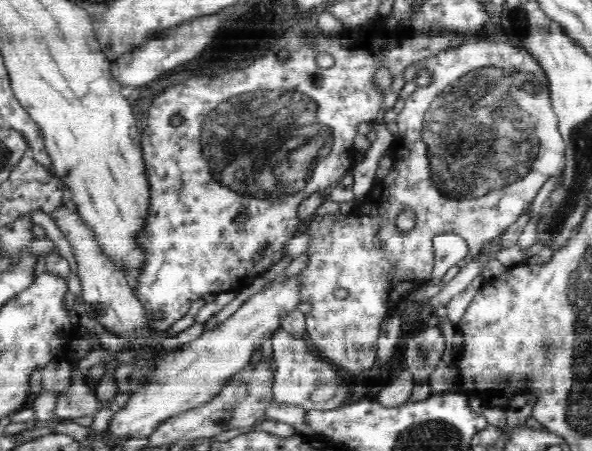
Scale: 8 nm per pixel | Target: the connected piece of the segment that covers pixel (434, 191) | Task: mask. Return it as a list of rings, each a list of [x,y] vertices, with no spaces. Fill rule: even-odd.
[[[469,39],[466,44],[458,48],[444,50],[436,56],[430,56],[430,59],[424,60],[424,70],[430,72],[433,76],[432,82],[428,86],[416,87],[414,92],[405,100],[404,109],[395,121],[398,125],[398,135],[389,148],[393,166],[384,176],[378,180],[372,190],[362,198],[362,202],[352,203],[348,208],[343,209],[336,214],[325,214],[323,216],[312,216],[306,225],[300,230],[310,235],[310,242],[306,248],[309,254],[309,262],[304,268],[304,278],[301,281],[302,299],[310,301],[312,311],[305,315],[307,325],[307,336],[305,340],[310,344],[310,348],[319,358],[326,360],[336,366],[339,371],[346,374],[361,373],[372,368],[378,360],[377,343],[382,332],[382,322],[385,317],[395,310],[398,301],[411,291],[416,291],[418,285],[428,281],[433,269],[435,252],[433,249],[433,238],[445,232],[455,232],[467,242],[469,248],[466,258],[463,258],[457,265],[464,268],[469,262],[480,254],[480,249],[486,242],[502,235],[509,226],[512,226],[522,214],[524,214],[530,203],[537,198],[536,193],[542,188],[543,184],[549,180],[555,180],[563,173],[564,168],[564,144],[558,128],[558,117],[552,108],[550,98],[550,88],[546,73],[542,69],[538,60],[534,59],[532,53],[524,47],[518,47],[512,44],[512,41],[494,43],[488,39]],[[404,208],[409,208],[415,212],[416,224],[412,230],[400,233],[394,227],[396,217]],[[337,287],[345,288],[348,296],[339,300],[336,298]]]

